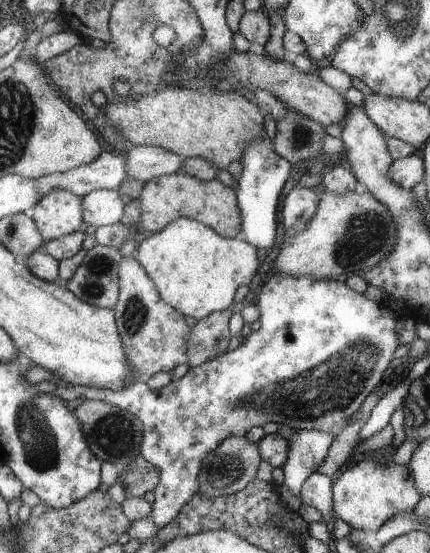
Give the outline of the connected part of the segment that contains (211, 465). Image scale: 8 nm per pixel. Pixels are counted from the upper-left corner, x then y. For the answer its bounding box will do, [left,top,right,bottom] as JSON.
[198,435,263,498]

